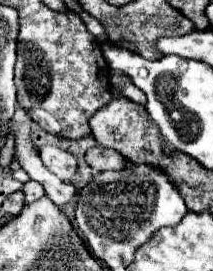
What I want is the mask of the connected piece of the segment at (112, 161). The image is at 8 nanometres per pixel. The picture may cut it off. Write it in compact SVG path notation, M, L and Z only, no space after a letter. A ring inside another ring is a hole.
M93 147L93 149L89 149L87 151L87 155L85 155L85 161L93 167L93 169L97 169L97 171L107 171L107 169L111 169L111 171L121 171L121 169L125 169L125 159L117 153L117 151L111 151L111 149L107 149L107 147Z

